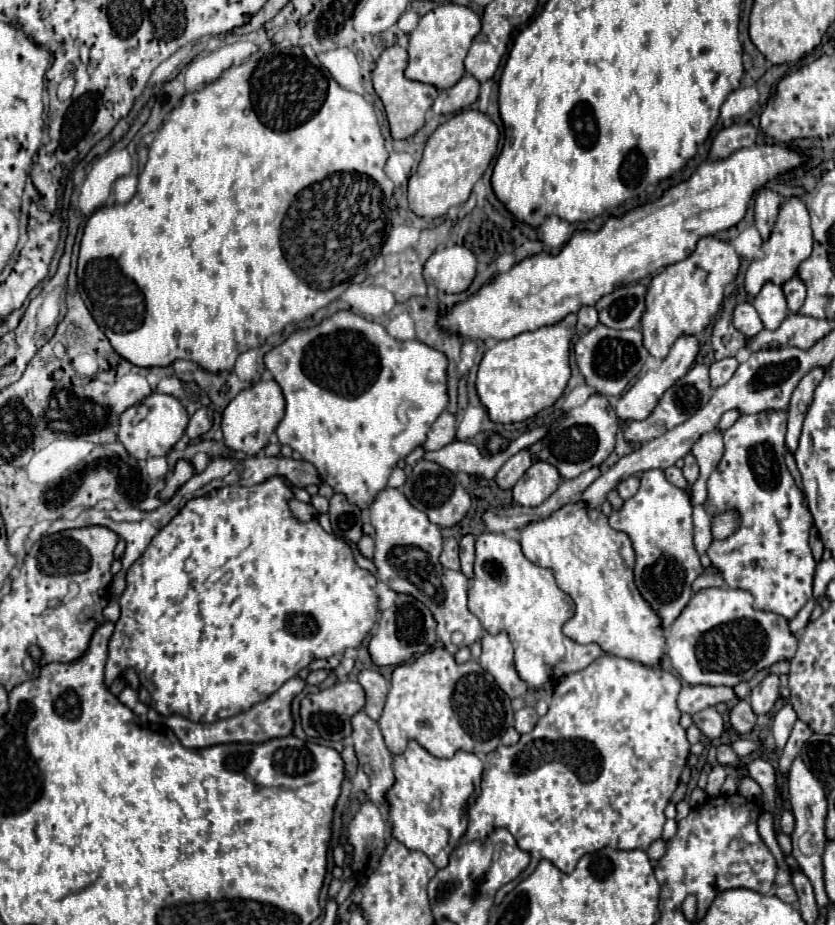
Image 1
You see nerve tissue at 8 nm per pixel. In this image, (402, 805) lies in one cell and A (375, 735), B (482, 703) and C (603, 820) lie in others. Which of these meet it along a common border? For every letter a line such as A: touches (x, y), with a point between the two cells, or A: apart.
A: touches (392, 783)
B: touches (433, 754)
C: touches (467, 805)

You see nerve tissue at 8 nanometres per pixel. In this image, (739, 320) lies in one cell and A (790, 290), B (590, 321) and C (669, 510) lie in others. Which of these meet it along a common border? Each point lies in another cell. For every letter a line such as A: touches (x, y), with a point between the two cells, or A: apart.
A: apart
B: apart
C: apart

